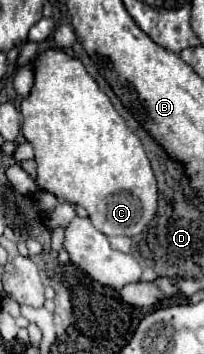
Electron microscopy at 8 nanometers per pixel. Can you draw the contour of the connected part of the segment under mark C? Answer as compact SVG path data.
M45 50L35 64L37 84L33 84L33 92L21 102L21 132L35 148L37 184L59 200L83 206L89 212L93 226L107 236L141 234L157 212L157 182L141 140L129 130L127 122L117 114L107 94L99 90L97 82L79 60L69 58L59 50Z

